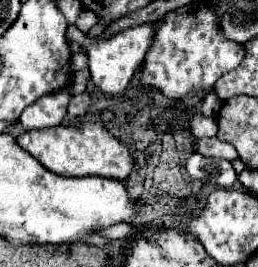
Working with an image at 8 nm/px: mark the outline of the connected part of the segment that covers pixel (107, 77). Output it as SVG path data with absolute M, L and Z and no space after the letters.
M142 23L142 25L130 27L126 31L120 31L116 35L110 35L108 39L96 39L96 37L88 37L86 33L78 31L76 27L70 27L68 37L80 41L82 49L88 53L94 85L104 93L116 95L116 93L126 89L134 71L142 65L142 61L146 57L146 51L150 49L150 45L154 41L154 29L156 29L156 23Z

